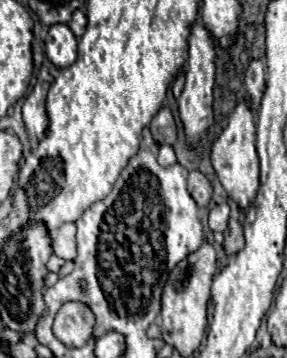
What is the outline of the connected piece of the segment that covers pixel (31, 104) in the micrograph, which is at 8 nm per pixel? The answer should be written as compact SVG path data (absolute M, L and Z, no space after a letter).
M42 65L40 73L36 77L36 85L26 96L24 105L22 105L24 123L26 123L26 129L28 129L32 139L42 139L42 135L48 127L48 117L46 117L44 103L46 103L46 93L48 93L52 81L54 81L52 73L48 71L46 65Z

